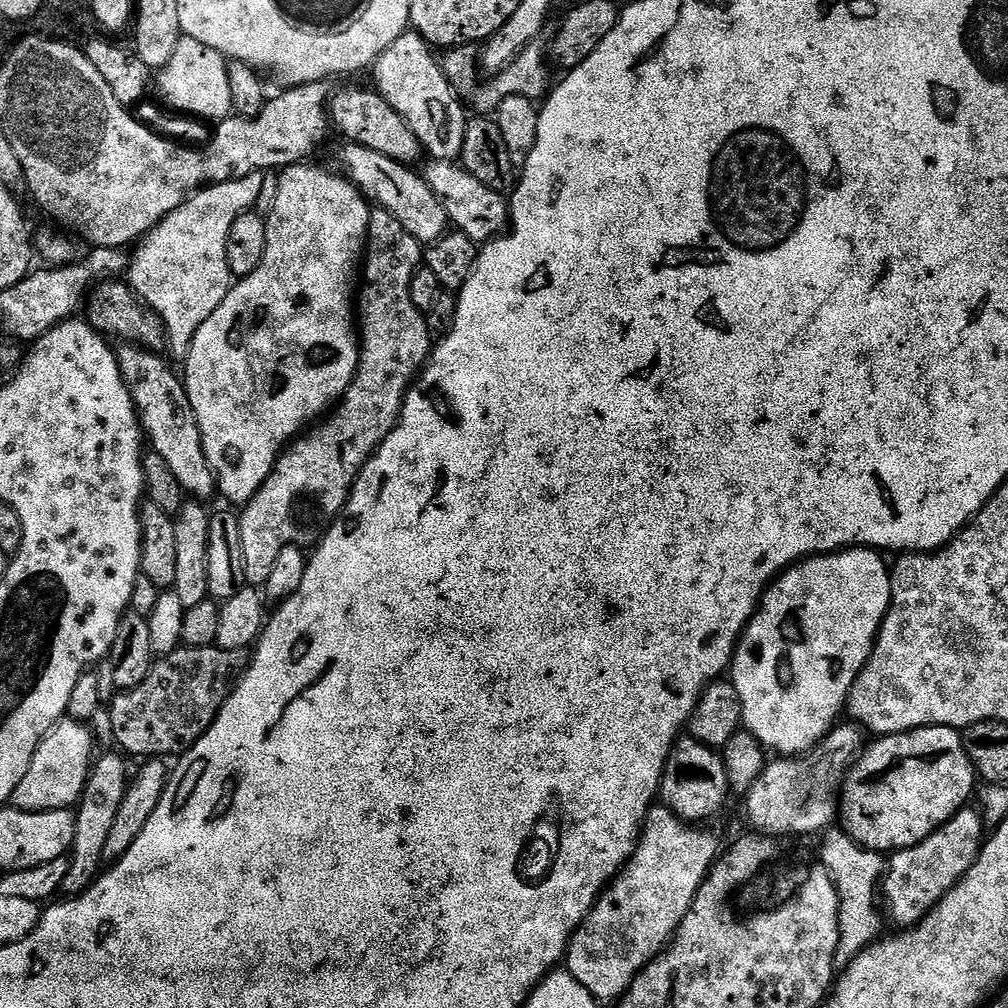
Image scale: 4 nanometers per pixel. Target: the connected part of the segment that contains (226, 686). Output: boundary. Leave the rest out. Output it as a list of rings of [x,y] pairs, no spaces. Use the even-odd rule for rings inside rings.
[[[181,646],[169,656],[159,657],[138,686],[117,691],[107,705],[115,747],[129,757],[179,757],[194,747],[206,730],[210,730],[245,667],[244,652],[215,646]]]

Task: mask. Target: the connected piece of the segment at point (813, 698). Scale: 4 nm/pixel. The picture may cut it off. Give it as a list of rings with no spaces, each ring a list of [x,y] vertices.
[[[863,546],[841,548],[838,552],[825,552],[819,556],[810,556],[806,560],[784,569],[765,588],[764,597],[760,599],[760,607],[756,609],[756,613],[752,615],[752,621],[744,627],[740,641],[736,643],[736,653],[732,656],[730,665],[730,679],[732,685],[738,690],[738,698],[742,698],[743,727],[760,743],[761,748],[769,753],[776,752],[772,754],[779,754],[781,757],[803,756],[815,744],[819,744],[827,736],[828,731],[841,719],[850,690],[870,658],[872,647],[876,644],[876,636],[880,633],[880,627],[892,601],[892,573],[889,565],[887,563],[884,565],[883,558],[885,559],[877,549]]]

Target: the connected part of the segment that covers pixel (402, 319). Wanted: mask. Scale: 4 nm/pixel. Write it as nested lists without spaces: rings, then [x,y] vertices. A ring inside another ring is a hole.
[[[383,210],[373,211],[372,217],[370,218],[370,226],[368,227],[368,243],[362,261],[362,280],[364,276],[364,285],[362,285],[361,288],[359,285],[358,288],[358,343],[360,346],[360,364],[356,367],[356,377],[353,378],[351,386],[344,391],[344,395],[340,397],[335,407],[331,409],[327,419],[319,426],[316,426],[321,426],[321,428],[313,427],[311,430],[305,431],[299,438],[293,439],[276,459],[276,465],[270,474],[270,478],[266,478],[266,482],[260,487],[258,494],[254,494],[254,498],[243,505],[242,511],[239,513],[240,533],[242,534],[242,554],[244,555],[244,578],[249,585],[264,586],[266,584],[267,579],[270,578],[271,567],[274,566],[275,559],[278,558],[279,552],[284,547],[288,545],[307,546],[306,544],[312,546],[319,541],[320,537],[324,535],[328,525],[335,521],[336,517],[340,515],[341,510],[346,506],[346,502],[352,493],[352,488],[356,484],[356,478],[360,475],[361,468],[363,468],[367,460],[376,453],[377,446],[394,430],[394,426],[400,417],[400,410],[404,405],[404,395],[407,394],[408,389],[412,387],[413,380],[420,375],[424,365],[428,363],[428,357],[434,347],[434,340],[428,337],[428,324],[424,321],[427,320],[425,313],[419,312],[410,298],[410,282],[421,266],[422,245],[420,245],[413,236],[406,234],[402,222],[398,222],[398,218],[394,218],[394,214],[390,214],[389,212]]]

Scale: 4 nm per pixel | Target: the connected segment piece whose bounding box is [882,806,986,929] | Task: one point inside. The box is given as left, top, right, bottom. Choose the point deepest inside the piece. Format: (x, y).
(915, 879)

